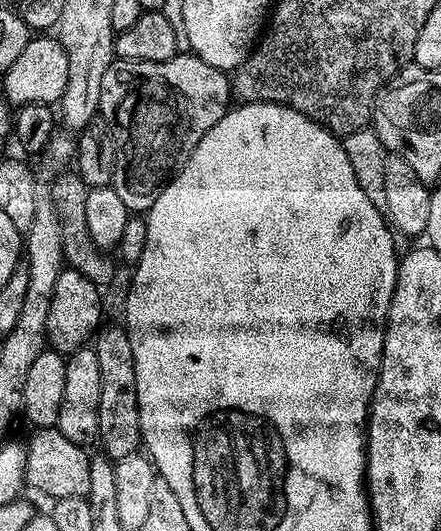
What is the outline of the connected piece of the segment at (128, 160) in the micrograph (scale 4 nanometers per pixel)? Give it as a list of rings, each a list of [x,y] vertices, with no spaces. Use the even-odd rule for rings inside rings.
[[[180,52],[167,62],[112,60],[101,80],[99,114],[115,132],[115,175],[111,178],[111,185],[117,196],[125,200],[128,212],[151,209],[164,186],[182,170],[205,132],[209,132],[209,128],[227,114],[232,102],[232,79],[190,52]]]

